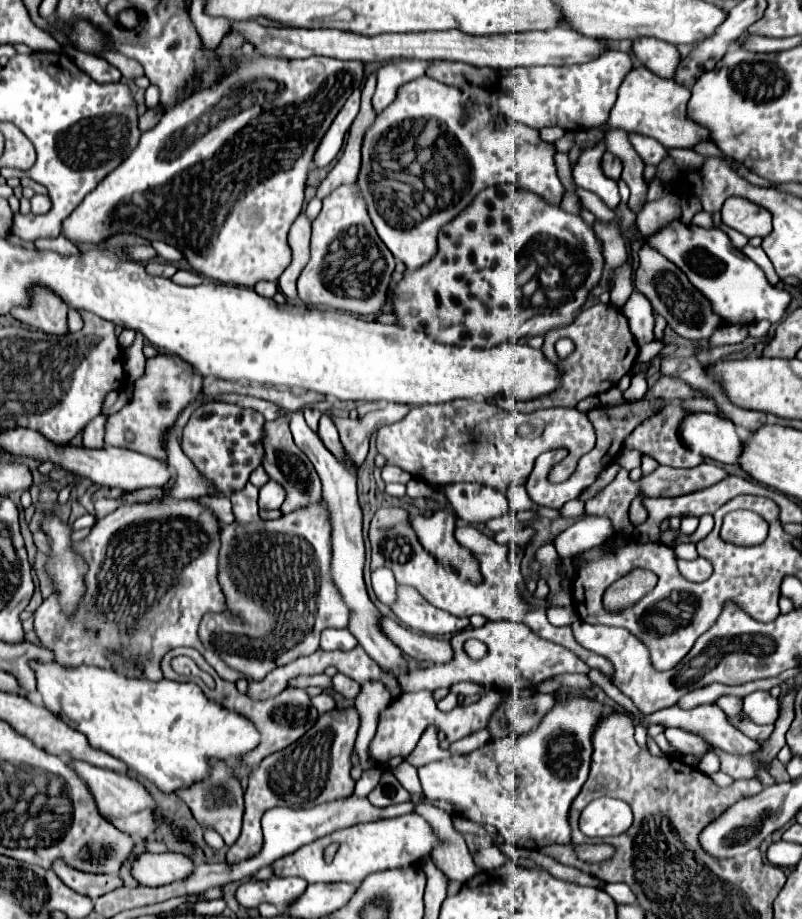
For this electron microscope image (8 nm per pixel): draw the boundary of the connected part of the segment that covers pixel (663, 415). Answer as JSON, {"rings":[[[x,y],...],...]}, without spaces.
{"rings":[[[678,402],[676,404],[668,404],[666,408],[662,408],[656,416],[648,418],[646,422],[642,422],[624,442],[626,448],[634,448],[646,456],[652,456],[658,464],[664,466],[672,466],[672,468],[694,468],[700,466],[704,462],[702,454],[694,454],[690,452],[690,448],[686,448],[678,436],[678,426],[682,424],[682,418],[686,418],[686,414],[690,414],[688,410],[684,410]]]}

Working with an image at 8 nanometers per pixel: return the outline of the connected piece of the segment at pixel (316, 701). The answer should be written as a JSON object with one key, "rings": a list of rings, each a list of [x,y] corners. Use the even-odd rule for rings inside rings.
{"rings":[[[320,694],[320,696],[314,696],[312,698],[312,704],[318,708],[318,712],[320,714],[324,714],[324,712],[328,712],[328,710],[334,710],[336,708],[336,702],[334,702],[334,698],[330,696],[330,694]]]}

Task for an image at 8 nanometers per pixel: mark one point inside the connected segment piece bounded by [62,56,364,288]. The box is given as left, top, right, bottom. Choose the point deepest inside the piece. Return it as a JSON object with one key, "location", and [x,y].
{"location":[226,195]}

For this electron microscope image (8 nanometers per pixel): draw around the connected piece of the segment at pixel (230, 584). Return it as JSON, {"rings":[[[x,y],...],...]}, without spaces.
{"rings":[[[246,482],[242,490],[236,490],[236,494],[230,496],[236,522],[222,526],[218,570],[218,580],[230,612],[206,614],[200,624],[202,644],[220,654],[228,666],[252,676],[254,680],[262,680],[270,670],[286,666],[300,656],[314,654],[320,648],[320,634],[324,628],[348,628],[350,624],[350,608],[346,606],[344,598],[340,598],[330,574],[332,522],[324,498],[312,506],[304,506],[286,516],[280,516],[278,520],[264,522],[259,516],[258,494],[259,489]]]}

